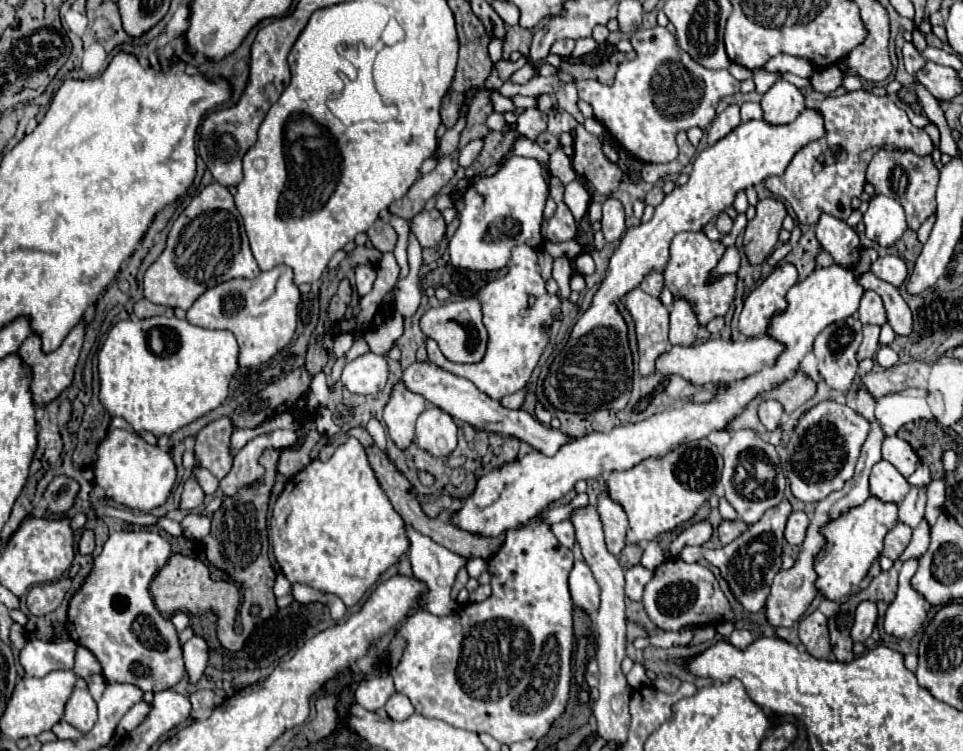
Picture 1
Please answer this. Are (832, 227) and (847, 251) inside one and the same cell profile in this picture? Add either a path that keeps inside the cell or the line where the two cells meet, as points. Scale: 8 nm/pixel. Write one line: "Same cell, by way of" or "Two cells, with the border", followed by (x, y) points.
Same cell, by way of (838, 233), (842, 252)

